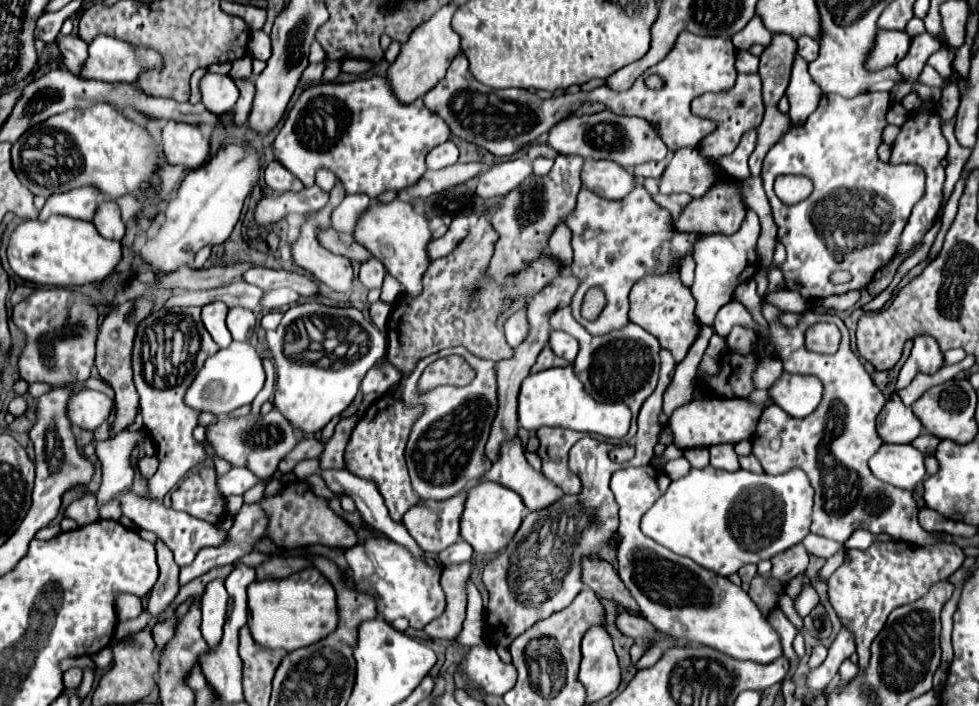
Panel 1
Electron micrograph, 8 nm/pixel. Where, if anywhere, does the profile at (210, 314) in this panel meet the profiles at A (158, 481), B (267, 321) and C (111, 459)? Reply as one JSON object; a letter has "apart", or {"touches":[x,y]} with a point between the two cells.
{"A":{"touches":[206,329]},"B":"apart","C":"apart"}

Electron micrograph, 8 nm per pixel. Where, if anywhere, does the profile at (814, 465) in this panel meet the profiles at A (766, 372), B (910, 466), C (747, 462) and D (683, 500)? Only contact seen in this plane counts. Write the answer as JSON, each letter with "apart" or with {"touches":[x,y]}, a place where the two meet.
{"A":{"touches":[780,361]},"B":{"touches":[881,479]},"C":{"touches":[758,461]},"D":{"touches":[810,485]}}

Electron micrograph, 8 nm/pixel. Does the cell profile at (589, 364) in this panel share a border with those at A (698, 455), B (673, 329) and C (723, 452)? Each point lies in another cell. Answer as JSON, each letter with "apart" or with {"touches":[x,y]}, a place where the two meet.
{"A":"apart","B":{"touches":[648,332]},"C":"apart"}

